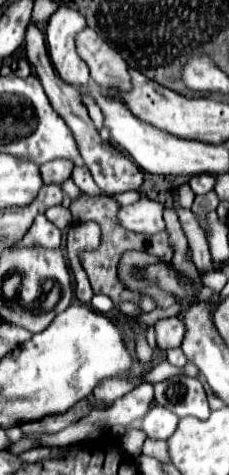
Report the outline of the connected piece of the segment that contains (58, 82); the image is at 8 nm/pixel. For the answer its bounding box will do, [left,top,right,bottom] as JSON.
[25,24,143,194]

